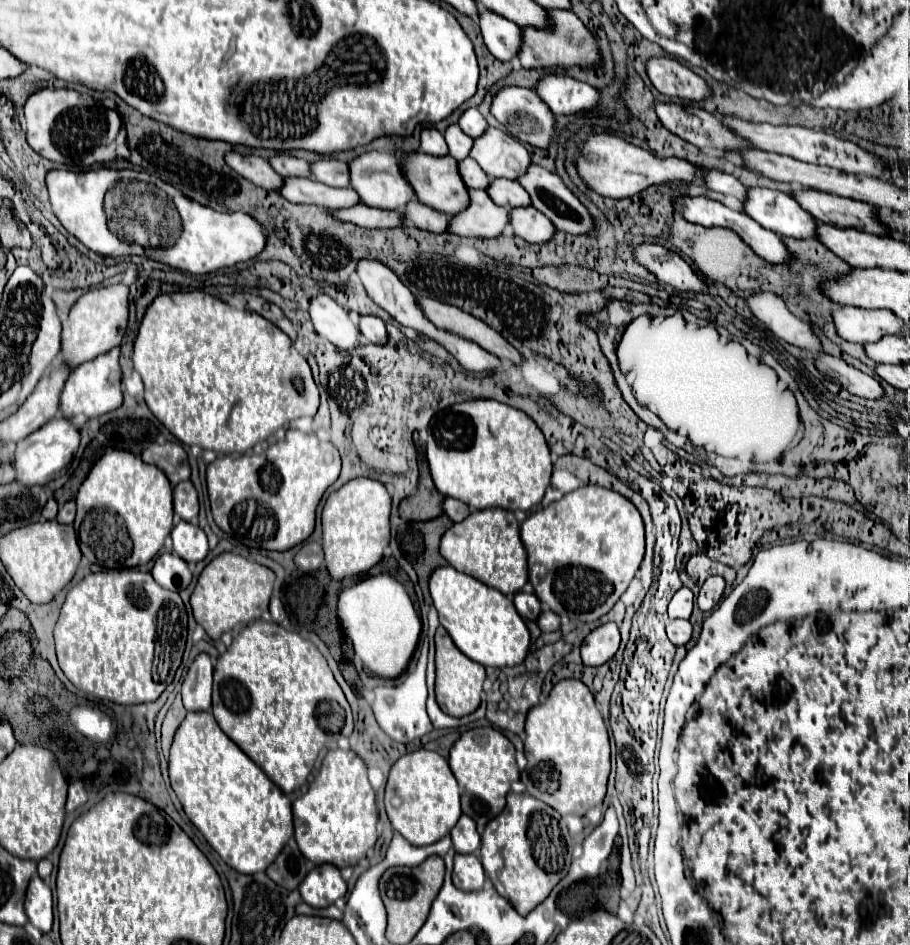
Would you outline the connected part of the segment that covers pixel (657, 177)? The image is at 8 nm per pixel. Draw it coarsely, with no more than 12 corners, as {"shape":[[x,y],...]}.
{"shape":[[591,134],[577,170],[597,194],[635,196],[703,168]]}

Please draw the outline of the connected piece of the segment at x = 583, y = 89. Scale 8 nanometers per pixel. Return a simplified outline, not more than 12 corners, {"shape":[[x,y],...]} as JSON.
{"shape":[[545,76],[535,92],[555,114],[593,112],[599,90],[569,76]]}

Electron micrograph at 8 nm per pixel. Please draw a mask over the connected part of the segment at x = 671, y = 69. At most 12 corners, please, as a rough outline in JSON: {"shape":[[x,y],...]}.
{"shape":[[651,58],[647,74],[669,98],[701,102],[713,94],[675,58]]}

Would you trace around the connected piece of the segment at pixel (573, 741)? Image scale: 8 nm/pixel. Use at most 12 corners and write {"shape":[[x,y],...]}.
{"shape":[[581,680],[529,710],[527,794],[561,816],[603,802],[609,732]]}

